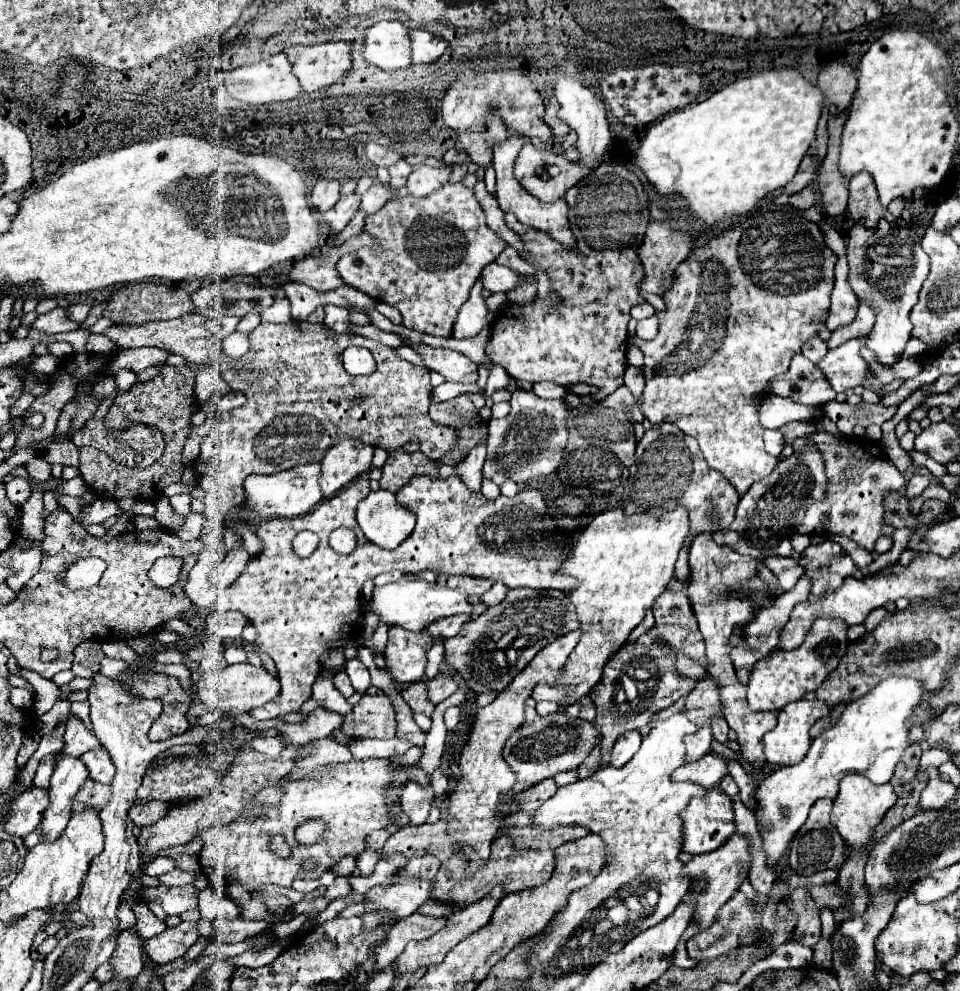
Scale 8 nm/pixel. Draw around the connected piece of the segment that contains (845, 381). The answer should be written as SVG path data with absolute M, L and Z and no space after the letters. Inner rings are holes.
M864 338L850 340L834 350L830 350L816 366L820 366L820 372L828 378L828 384L836 392L846 392L848 388L854 388L862 384L864 380L870 380L876 388L882 388L882 384L868 374L866 362L860 360L860 348L864 348Z

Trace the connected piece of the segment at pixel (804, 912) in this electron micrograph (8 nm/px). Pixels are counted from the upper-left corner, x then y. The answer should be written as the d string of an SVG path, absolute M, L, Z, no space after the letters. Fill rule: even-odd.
M796 890L790 906L798 914L798 926L794 932L796 942L812 948L820 938L820 916L818 910L814 908L812 898L804 890Z

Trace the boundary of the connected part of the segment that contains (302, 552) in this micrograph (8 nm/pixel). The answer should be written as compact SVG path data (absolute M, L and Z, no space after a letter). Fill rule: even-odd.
M308 530L296 534L296 538L294 538L294 550L296 550L296 554L298 554L300 558L306 558L306 554L312 554L312 552L316 550L316 540L314 540L314 536L312 536Z

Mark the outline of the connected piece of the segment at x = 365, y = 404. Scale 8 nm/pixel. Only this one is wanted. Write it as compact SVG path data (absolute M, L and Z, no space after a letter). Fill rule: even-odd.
M286 322L286 324L260 324L250 334L250 350L248 354L236 362L236 368L248 368L258 374L256 382L244 380L230 380L230 384L242 392L246 392L246 404L224 412L210 434L200 444L200 456L196 458L196 484L206 490L204 498L204 516L208 520L222 520L226 512L234 506L244 502L242 482L250 474L274 474L298 464L320 462L328 448L336 446L336 442L344 438L368 442L374 448L384 448L392 452L412 438L420 440L420 450L426 454L428 460L440 460L452 446L456 446L456 430L452 426L440 426L428 418L430 408L430 370L414 366L402 360L392 348L362 338L362 336L348 336L336 334L324 324L310 324L310 322ZM352 346L364 346L372 352L378 370L372 376L350 376L342 366L342 352ZM352 398L360 398L360 402L352 402Z

